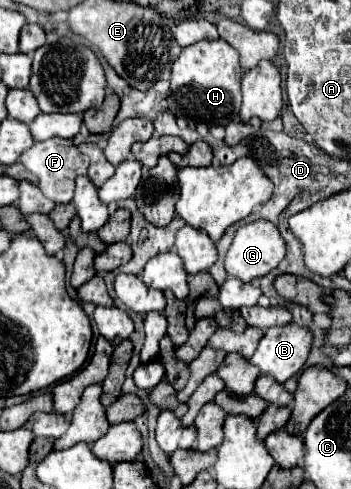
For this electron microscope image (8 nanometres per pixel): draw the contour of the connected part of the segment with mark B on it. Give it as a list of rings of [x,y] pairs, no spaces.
[[[288,324],[286,328],[270,328],[260,340],[256,352],[248,360],[260,370],[260,374],[272,376],[280,384],[300,372],[308,358],[312,344],[312,332]]]

